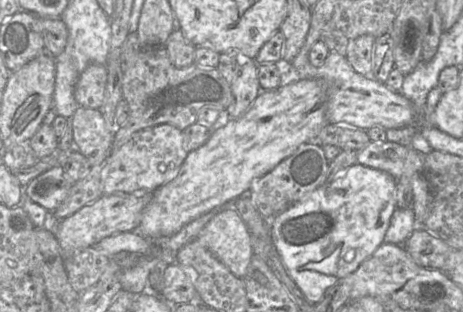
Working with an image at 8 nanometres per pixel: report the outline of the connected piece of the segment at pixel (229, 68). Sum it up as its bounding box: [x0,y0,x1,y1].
[218,51,260,117]

